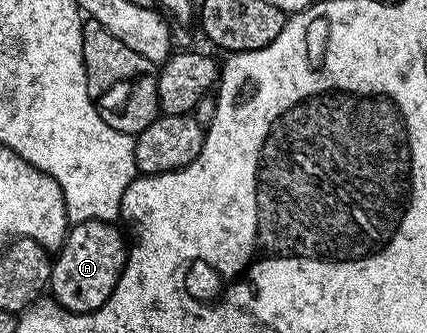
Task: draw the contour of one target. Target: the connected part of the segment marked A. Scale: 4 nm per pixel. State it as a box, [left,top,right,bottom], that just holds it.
[49,219,129,315]

